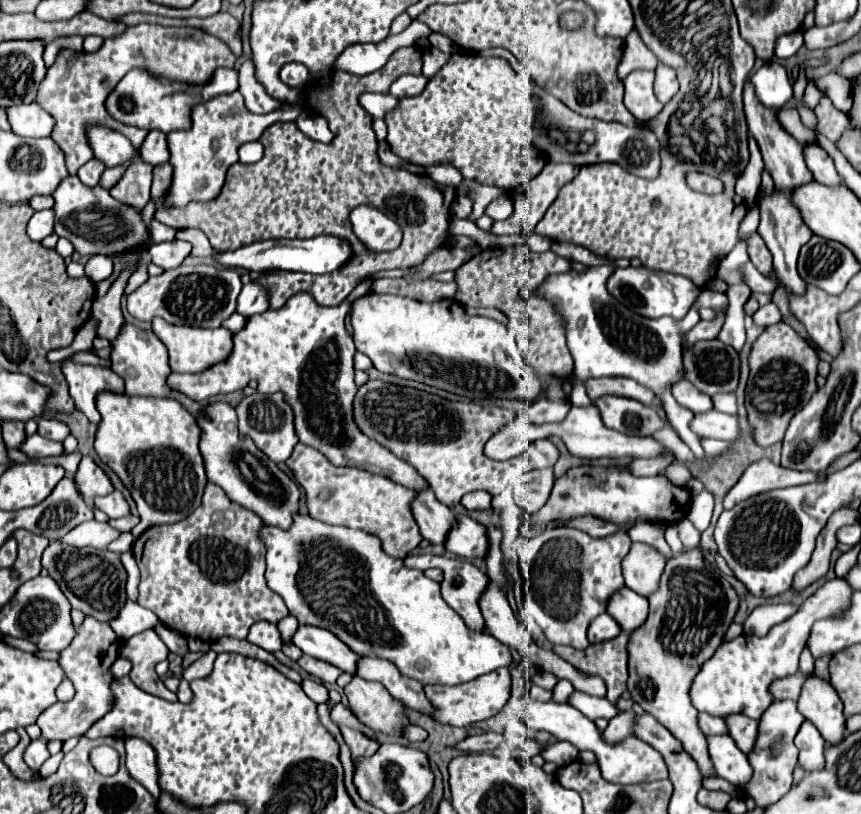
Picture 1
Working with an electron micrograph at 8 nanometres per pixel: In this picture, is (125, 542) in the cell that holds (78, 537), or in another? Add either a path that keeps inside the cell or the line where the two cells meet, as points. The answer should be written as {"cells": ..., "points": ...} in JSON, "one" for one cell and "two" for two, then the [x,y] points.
{"cells":"two","points":[[107,549],[109,544],[116,540],[117,538],[119,538],[119,536],[122,533]]}

